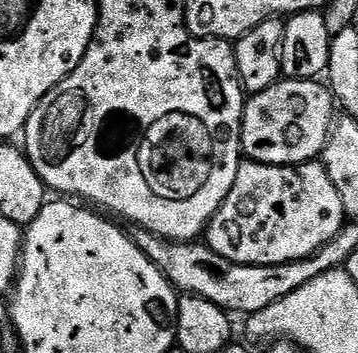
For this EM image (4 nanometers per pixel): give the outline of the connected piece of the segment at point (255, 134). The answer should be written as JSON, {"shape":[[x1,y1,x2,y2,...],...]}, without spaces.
{"shape":[[285,78,246,101,241,117,242,155,250,162,268,166,301,166,304,162,320,159,329,139,329,132,335,125,333,110,335,111,335,99,328,85,317,80,304,82,298,78]]}

